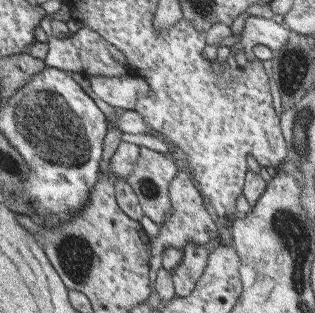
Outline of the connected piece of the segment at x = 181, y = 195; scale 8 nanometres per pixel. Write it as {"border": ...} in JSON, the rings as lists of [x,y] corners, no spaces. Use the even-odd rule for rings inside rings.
{"border":[[[178,171],[169,183],[168,195],[172,206],[171,214],[164,220],[163,224],[158,225],[159,233],[151,239],[151,242],[148,242],[148,245],[151,246],[151,256],[149,256],[148,260],[149,288],[154,284],[157,270],[162,266],[161,251],[163,247],[177,247],[179,249],[183,248],[186,242],[194,242],[198,245],[212,245],[218,238],[217,226],[205,206],[203,206],[203,197],[196,189],[190,172]]]}

